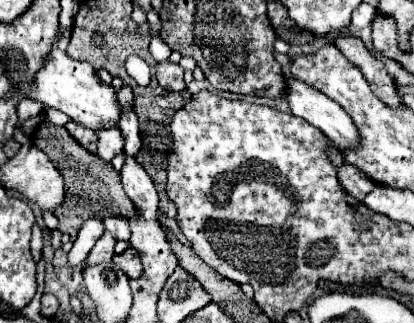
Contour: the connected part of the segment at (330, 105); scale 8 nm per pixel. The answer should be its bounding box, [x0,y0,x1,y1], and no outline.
[286,78,360,152]

